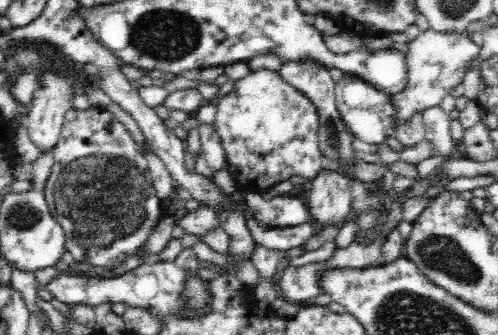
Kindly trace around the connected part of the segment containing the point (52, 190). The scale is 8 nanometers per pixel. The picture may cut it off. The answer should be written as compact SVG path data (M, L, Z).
M92 105L86 110L71 107L64 112L61 135L52 151L53 165L44 193L51 214L64 228L67 253L70 253L76 262L117 267L123 258L132 255L138 246L147 242L153 221L163 212L157 204L149 163L141 147L126 127L116 119L114 113Z

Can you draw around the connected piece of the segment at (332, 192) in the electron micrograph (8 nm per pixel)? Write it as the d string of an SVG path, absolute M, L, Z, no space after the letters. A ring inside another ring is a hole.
M321 169L311 180L308 211L320 226L342 226L351 211L352 195L348 179L341 172Z

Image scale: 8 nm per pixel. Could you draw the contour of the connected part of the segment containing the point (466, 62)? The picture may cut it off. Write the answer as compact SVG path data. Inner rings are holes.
M428 29L422 31L408 43L408 51L405 54L408 86L404 92L396 94L396 96L392 95L400 119L406 121L415 112L438 106L442 99L451 94L454 87L463 82L467 70L472 66L474 60L480 58L480 54L481 47L477 35L468 35L466 30L443 32Z

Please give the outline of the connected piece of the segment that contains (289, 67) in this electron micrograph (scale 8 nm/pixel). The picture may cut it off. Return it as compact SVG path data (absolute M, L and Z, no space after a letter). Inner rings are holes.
M314 61L285 62L282 63L277 72L282 81L294 90L298 90L306 99L310 99L312 105L316 107L316 113L318 113L318 148L326 162L336 161L342 167L355 167L355 164L360 161L360 159L354 158L352 142L354 142L355 136L348 131L346 123L338 112L335 99L336 83L332 80L326 67L314 64Z

